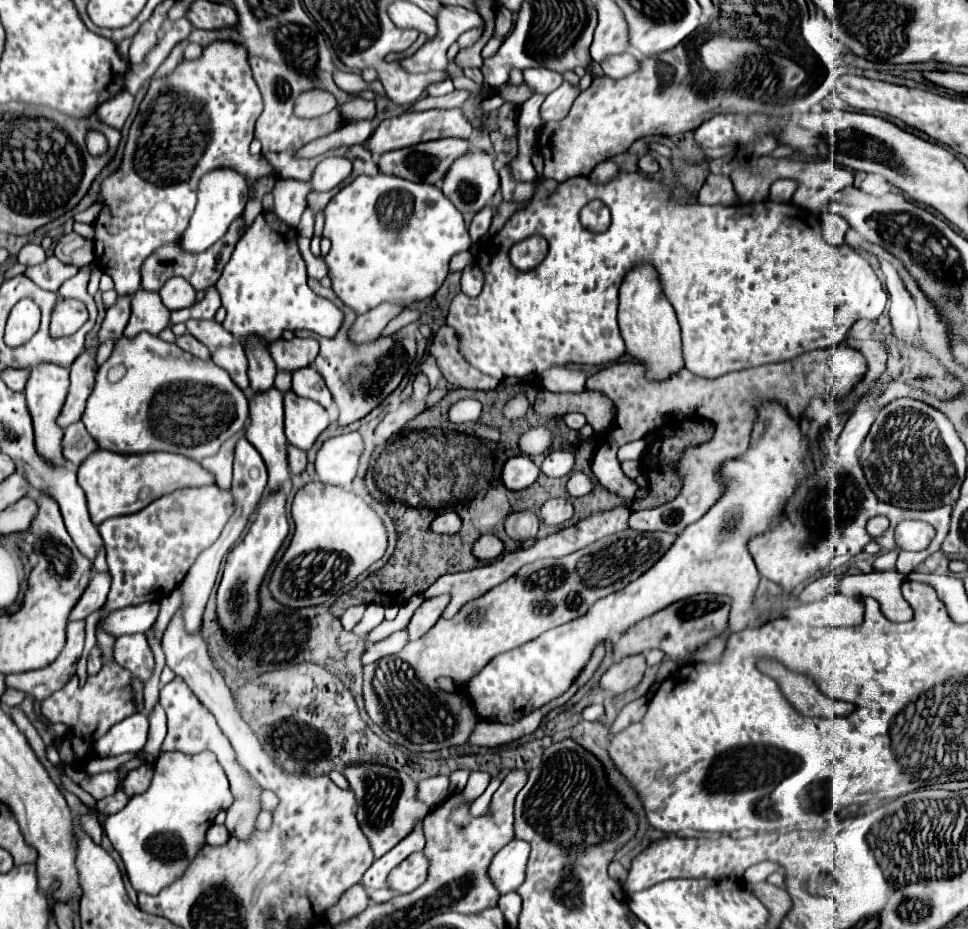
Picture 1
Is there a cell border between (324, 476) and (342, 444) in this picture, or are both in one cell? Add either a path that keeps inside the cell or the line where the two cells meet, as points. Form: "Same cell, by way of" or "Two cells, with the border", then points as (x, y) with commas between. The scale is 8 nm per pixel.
Same cell, by way of (334, 460)

